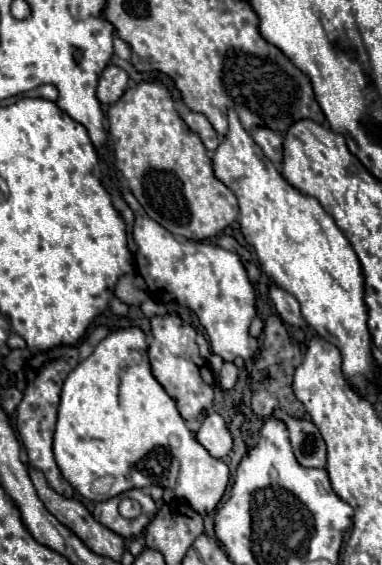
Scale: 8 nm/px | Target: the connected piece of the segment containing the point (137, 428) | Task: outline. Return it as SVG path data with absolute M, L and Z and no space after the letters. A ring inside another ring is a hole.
M136 327L110 333L94 347L92 355L78 363L78 367L72 369L66 377L58 407L58 425L54 431L54 458L62 471L62 476L68 479L68 483L82 497L90 501L105 501L132 487L160 485L172 487L175 497L194 511L198 511L200 515L208 515L216 509L230 479L228 465L212 457L196 441L186 423L182 421L174 401L170 401L166 391L158 385L158 381L154 381L148 363L148 345L144 341L144 333ZM102 477L111 477L111 482L96 485L98 481L106 481Z

